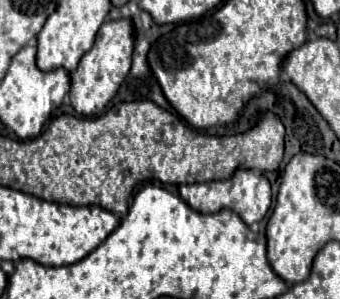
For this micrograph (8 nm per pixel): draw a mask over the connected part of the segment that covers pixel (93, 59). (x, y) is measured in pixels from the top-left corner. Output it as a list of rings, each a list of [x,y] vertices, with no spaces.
[[[127,18],[109,20],[97,32],[93,48],[83,54],[75,72],[71,72],[71,106],[81,116],[99,116],[105,112],[111,98],[117,94],[121,82],[129,74],[131,56],[133,56],[135,40],[133,40],[133,22]]]

